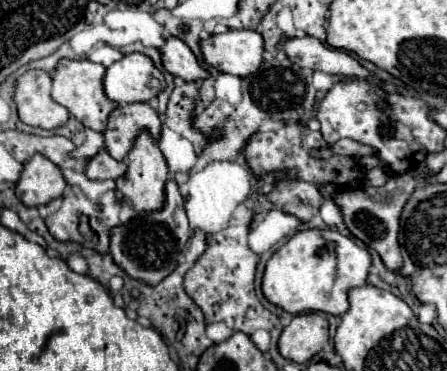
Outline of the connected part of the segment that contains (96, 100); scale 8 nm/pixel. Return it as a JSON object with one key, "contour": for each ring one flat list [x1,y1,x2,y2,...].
{"contour":[[62,58,56,66,56,72,52,76,52,98,54,102,68,108,68,112,82,122,86,128,92,128,96,132,102,132,108,122,108,114,118,106,116,102,108,100,102,90,102,78,106,68,102,64,90,62,90,60,68,60]]}

